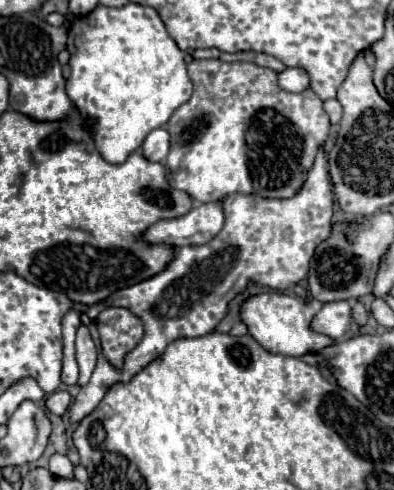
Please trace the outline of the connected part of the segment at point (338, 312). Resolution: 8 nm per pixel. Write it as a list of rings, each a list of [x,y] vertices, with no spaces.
[[[347,300],[341,302],[331,302],[323,304],[321,312],[315,316],[311,328],[319,334],[331,336],[331,338],[341,338],[351,324],[351,306]]]

